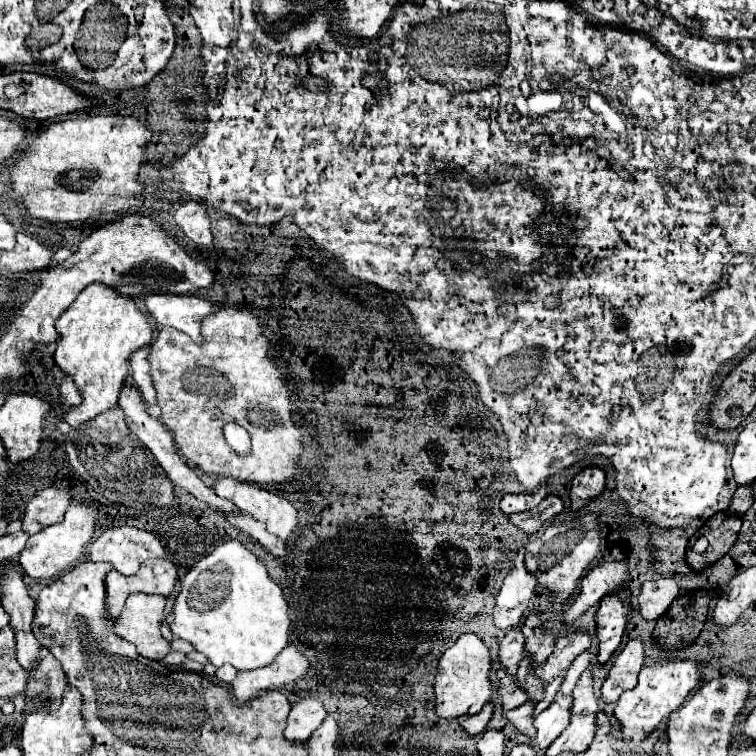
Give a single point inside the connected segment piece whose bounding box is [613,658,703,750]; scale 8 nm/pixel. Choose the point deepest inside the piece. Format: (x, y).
(663, 686)

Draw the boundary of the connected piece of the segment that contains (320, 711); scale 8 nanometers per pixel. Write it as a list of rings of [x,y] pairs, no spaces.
[[[305,698],[293,704],[289,718],[287,718],[285,736],[289,740],[307,740],[319,728],[325,716],[327,716],[327,710],[319,700]]]

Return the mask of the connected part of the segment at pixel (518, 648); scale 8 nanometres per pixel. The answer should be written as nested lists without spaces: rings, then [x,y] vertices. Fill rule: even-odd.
[[[513,628],[505,634],[501,640],[501,650],[499,650],[499,662],[509,674],[517,674],[519,662],[525,658],[525,636],[521,628]]]

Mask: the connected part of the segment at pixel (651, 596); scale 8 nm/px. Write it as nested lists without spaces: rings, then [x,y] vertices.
[[[659,578],[645,582],[639,594],[643,618],[657,620],[667,612],[667,608],[677,596],[679,596],[679,582],[675,582],[675,578]]]

